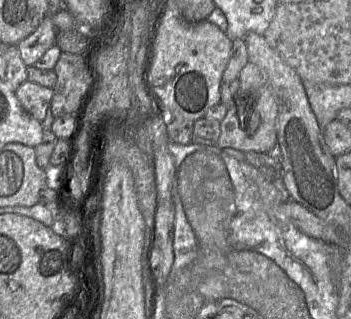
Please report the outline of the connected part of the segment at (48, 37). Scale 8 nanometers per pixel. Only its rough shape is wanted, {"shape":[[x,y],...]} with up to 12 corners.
{"shape":[[50,16],[18,43],[24,64],[34,66],[55,45]]}

